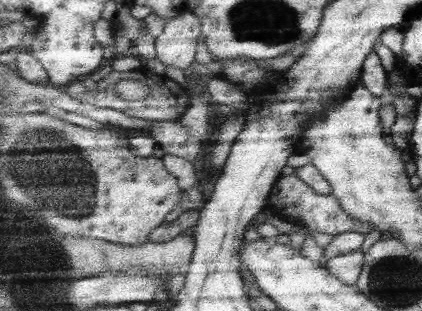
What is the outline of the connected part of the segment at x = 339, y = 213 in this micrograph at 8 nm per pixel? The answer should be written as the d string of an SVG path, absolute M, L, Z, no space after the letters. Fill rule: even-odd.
M289 175L289 177L281 177L275 185L275 191L271 195L269 205L265 207L269 209L273 215L289 221L289 223L301 223L307 231L317 231L317 233L329 233L333 237L341 235L341 233L349 233L349 231L357 231L357 233L369 233L373 229L371 223L359 221L355 217L351 217L341 201L335 195L319 195L313 187L307 187L307 183L303 183L299 179L299 175Z

